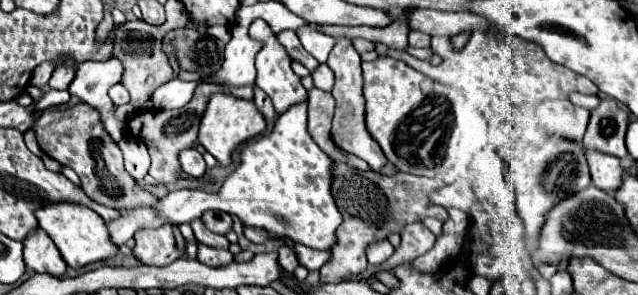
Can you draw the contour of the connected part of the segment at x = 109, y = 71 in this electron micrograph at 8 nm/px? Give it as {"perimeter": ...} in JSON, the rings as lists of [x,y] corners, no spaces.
{"perimeter":[[[109,59],[105,63],[81,63],[77,65],[77,75],[69,87],[71,95],[77,95],[83,103],[97,110],[103,129],[113,139],[121,139],[118,145],[123,141],[131,143],[131,139],[134,139],[125,132],[127,124],[115,117],[114,104],[107,95],[109,87],[121,81],[123,71],[125,69],[119,59]]]}

